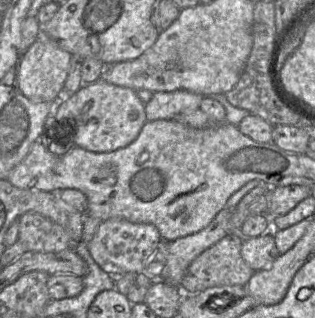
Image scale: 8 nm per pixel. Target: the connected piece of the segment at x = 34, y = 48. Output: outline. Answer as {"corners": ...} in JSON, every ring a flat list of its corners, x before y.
{"corners":[[40,33,36,41,24,52,18,67,17,82,23,95,33,102,59,101,63,97,70,60,69,52]]}

